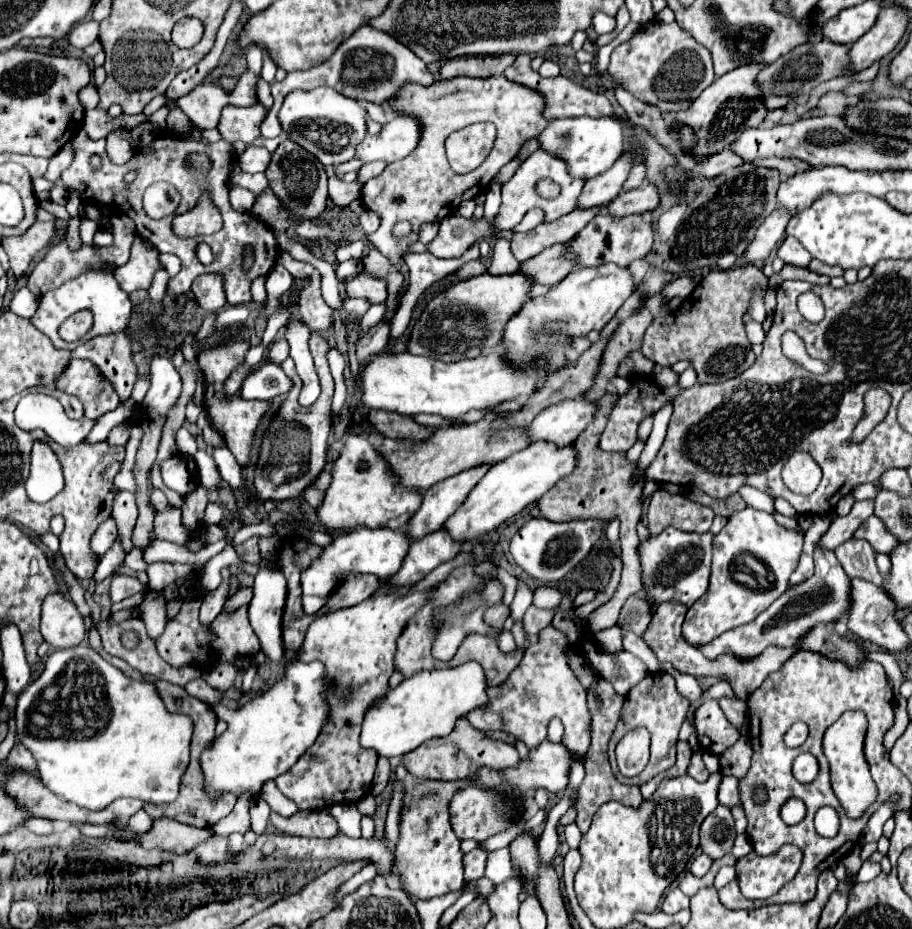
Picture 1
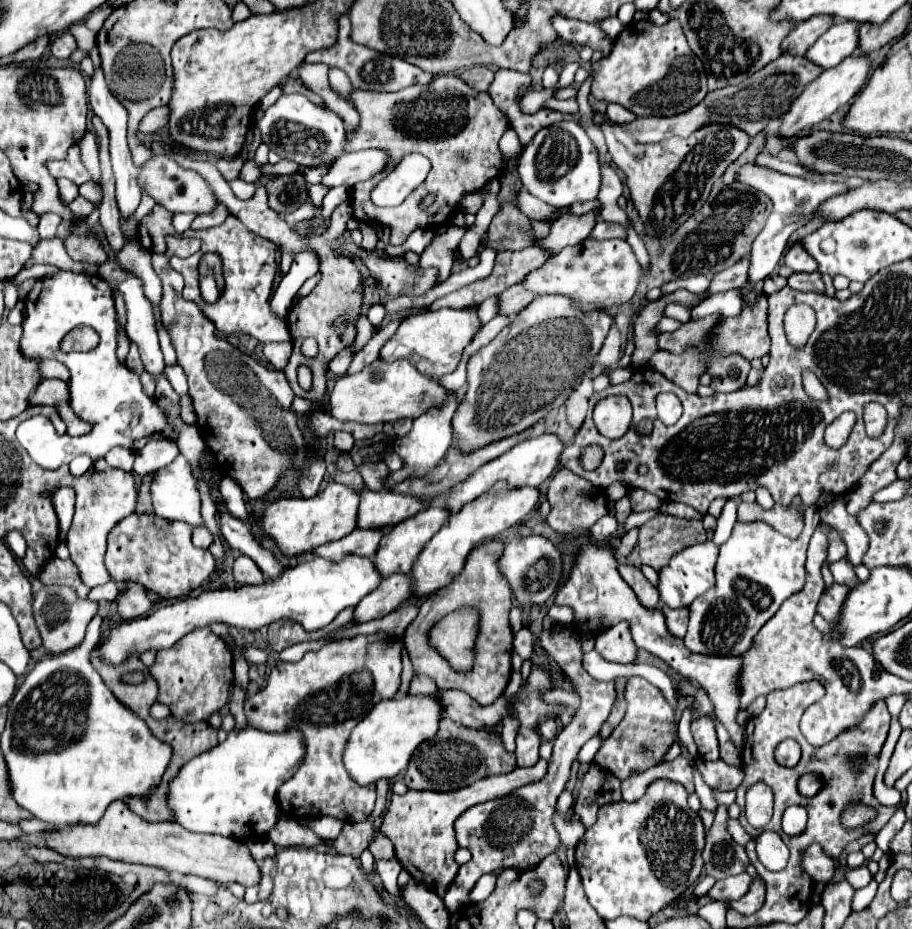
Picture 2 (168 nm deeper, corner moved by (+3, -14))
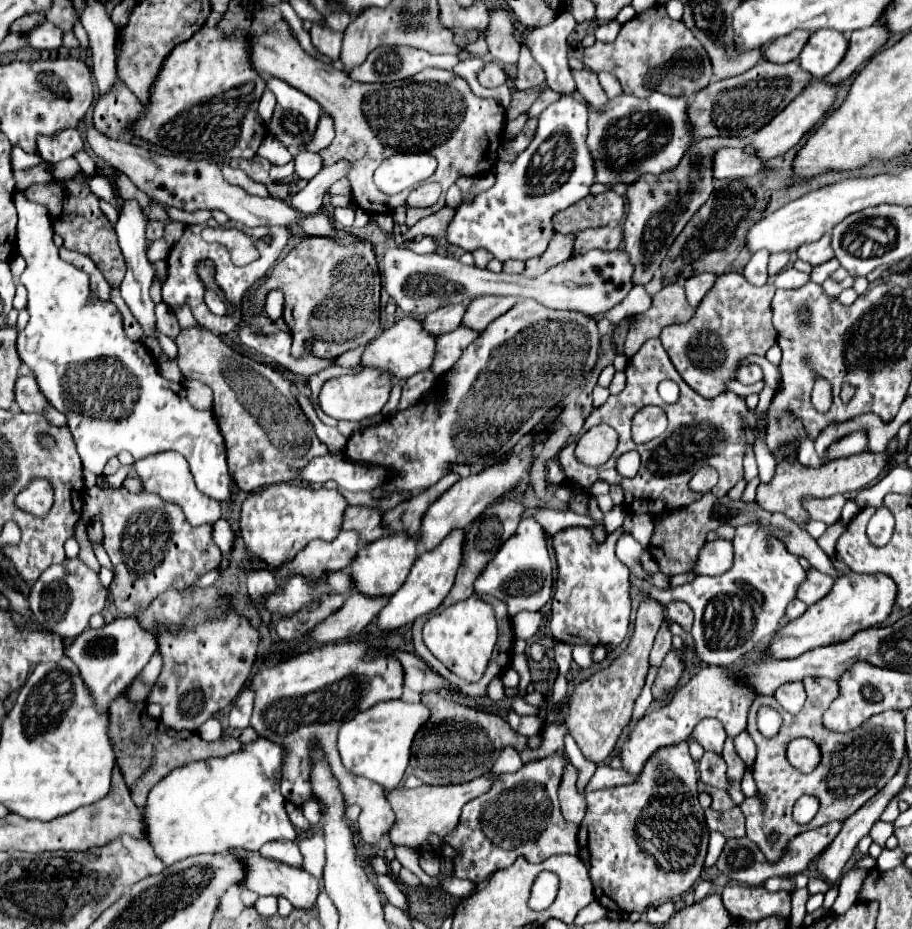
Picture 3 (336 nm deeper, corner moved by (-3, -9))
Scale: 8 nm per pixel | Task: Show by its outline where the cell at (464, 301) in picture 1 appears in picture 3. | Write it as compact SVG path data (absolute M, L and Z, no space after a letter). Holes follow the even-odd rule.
M402 317L400 321L396 321L396 325L392 325L390 329L382 331L374 343L370 341L366 347L366 353L362 357L362 365L366 367L380 367L390 371L396 379L408 379L420 371L428 371L434 363L436 357L436 339L438 335L426 333L422 329L422 321L414 319L414 317Z

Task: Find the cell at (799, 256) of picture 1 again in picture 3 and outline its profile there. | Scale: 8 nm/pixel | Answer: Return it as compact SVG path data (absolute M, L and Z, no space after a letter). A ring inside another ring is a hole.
M826 233L826 237L822 237L820 241L802 245L796 253L798 253L798 259L808 261L810 265L822 265L822 263L826 263L828 259L834 257L834 253L830 249L830 233Z

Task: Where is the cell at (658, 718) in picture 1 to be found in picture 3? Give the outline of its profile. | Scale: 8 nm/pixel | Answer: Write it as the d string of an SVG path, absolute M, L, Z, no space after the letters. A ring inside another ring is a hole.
M672 649L666 657L664 657L664 663L656 675L656 681L652 685L652 695L654 695L654 703L666 703L670 691L678 685L680 681L680 675L682 675L682 669L684 669L684 663L680 659L680 655Z

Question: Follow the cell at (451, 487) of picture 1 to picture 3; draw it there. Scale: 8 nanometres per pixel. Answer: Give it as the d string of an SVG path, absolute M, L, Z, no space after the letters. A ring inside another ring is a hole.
M390 533L370 545L362 545L356 559L352 561L352 577L354 585L360 593L370 597L376 595L392 595L406 581L414 561L418 557L418 537L398 537L398 533Z

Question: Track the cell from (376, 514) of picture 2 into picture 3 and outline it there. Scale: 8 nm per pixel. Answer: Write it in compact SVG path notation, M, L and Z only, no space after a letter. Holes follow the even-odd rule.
M352 505L344 513L342 529L356 529L360 533L360 539L366 543L372 543L386 535L386 529L382 529L382 509L380 507L364 507L364 505Z

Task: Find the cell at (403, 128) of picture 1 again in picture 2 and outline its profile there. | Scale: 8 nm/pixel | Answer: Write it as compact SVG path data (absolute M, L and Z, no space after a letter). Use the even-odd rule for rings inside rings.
M360 150L360 152L344 152L328 164L328 172L322 178L324 188L334 186L354 186L356 182L368 180L370 176L384 170L388 156L380 150Z

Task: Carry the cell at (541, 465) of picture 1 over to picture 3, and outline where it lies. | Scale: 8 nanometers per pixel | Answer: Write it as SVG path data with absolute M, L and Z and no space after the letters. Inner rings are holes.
M454 529L454 533L450 533L450 537L446 537L446 541L442 541L442 545L438 545L438 549L424 551L416 559L404 585L394 593L394 597L390 597L388 605L380 611L380 615L378 615L380 629L400 629L400 627L412 623L414 619L432 613L442 603L442 599L450 593L450 589L454 585L454 577L456 577L458 565L462 561L462 537L466 537L466 531Z

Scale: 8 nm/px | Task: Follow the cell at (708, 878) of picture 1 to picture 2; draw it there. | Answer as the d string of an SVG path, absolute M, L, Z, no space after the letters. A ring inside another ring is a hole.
M744 872L736 878L726 878L726 880L718 880L714 884L714 888L708 892L708 898L712 900L738 900L742 898L748 890L750 890L750 884L752 884L752 878Z

